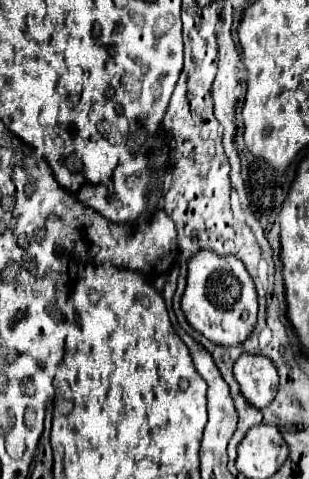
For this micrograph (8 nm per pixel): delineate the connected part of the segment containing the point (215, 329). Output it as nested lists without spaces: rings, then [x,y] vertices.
[[[213,250],[195,252],[189,258],[181,310],[187,322],[211,342],[221,346],[243,342],[257,320],[257,292],[245,264],[237,256],[219,256]]]

